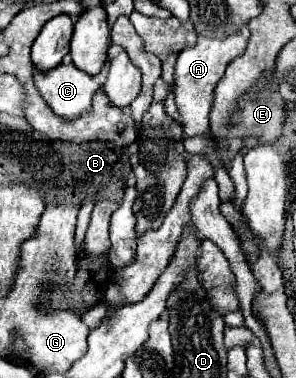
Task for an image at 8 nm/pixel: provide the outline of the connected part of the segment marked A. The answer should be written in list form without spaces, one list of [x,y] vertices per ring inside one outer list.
[[[246,29],[226,39],[208,39],[200,35],[196,47],[184,49],[178,55],[176,71],[174,71],[174,97],[178,111],[182,113],[184,119],[184,137],[196,137],[210,129],[208,113],[210,113],[210,101],[214,101],[214,85],[218,85],[218,81],[222,79],[228,61],[234,61],[244,53],[246,43],[248,43]]]

